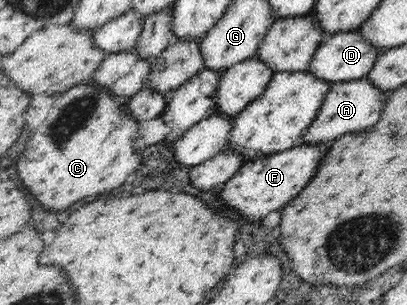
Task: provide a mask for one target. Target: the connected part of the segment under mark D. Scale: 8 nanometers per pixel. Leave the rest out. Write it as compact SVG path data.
M359 28L333 32L315 51L313 61L309 63L309 70L313 74L317 74L319 78L329 80L331 83L353 81L367 76L382 52L379 46L375 46L373 42L369 42L363 36L363 32Z

